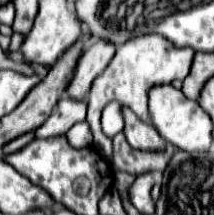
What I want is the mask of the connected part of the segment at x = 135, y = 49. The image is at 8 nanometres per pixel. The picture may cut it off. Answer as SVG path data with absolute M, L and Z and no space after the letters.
M156 34L138 36L132 38L126 44L120 44L116 48L116 54L112 62L108 64L108 70L96 78L90 94L110 94L110 100L118 100L124 106L128 106L140 120L150 122L148 114L148 90L152 86L170 84L172 80L184 80L190 72L194 50L192 48L174 48L166 38L160 38Z

